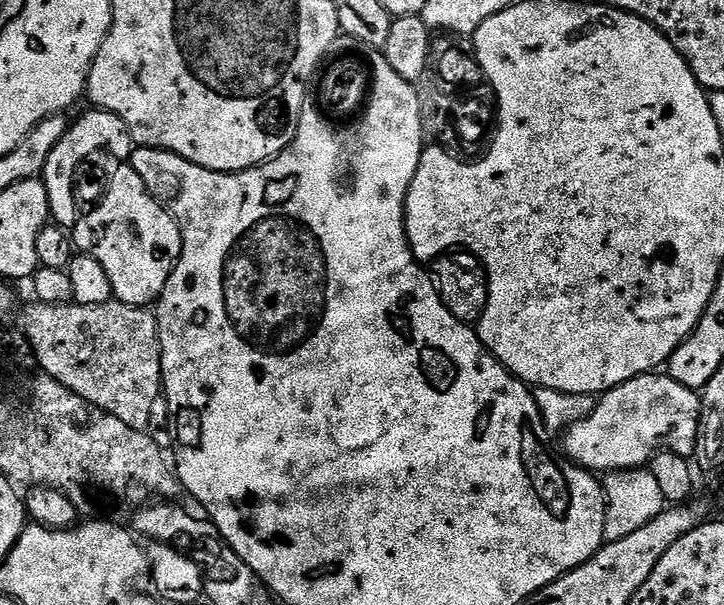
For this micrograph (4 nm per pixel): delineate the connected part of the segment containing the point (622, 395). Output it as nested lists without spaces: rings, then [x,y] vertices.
[[[667,374],[639,376],[603,393],[596,401],[595,411],[581,424],[568,429],[562,438],[563,455],[593,474],[611,474],[626,472],[629,468],[644,468],[658,452],[673,452],[679,456],[691,457],[696,450],[696,438],[700,435],[701,415],[702,396],[695,387],[680,384]]]

